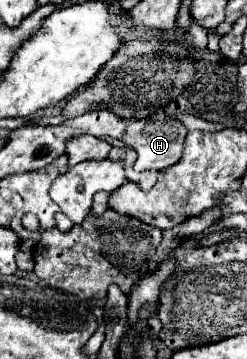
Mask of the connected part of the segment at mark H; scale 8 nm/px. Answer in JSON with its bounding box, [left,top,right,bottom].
[120,120,186,170]

